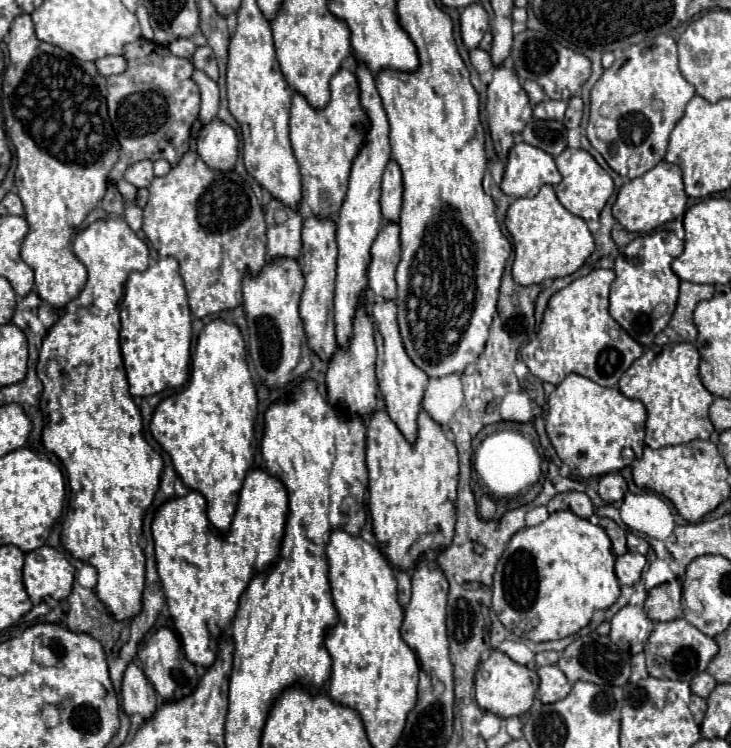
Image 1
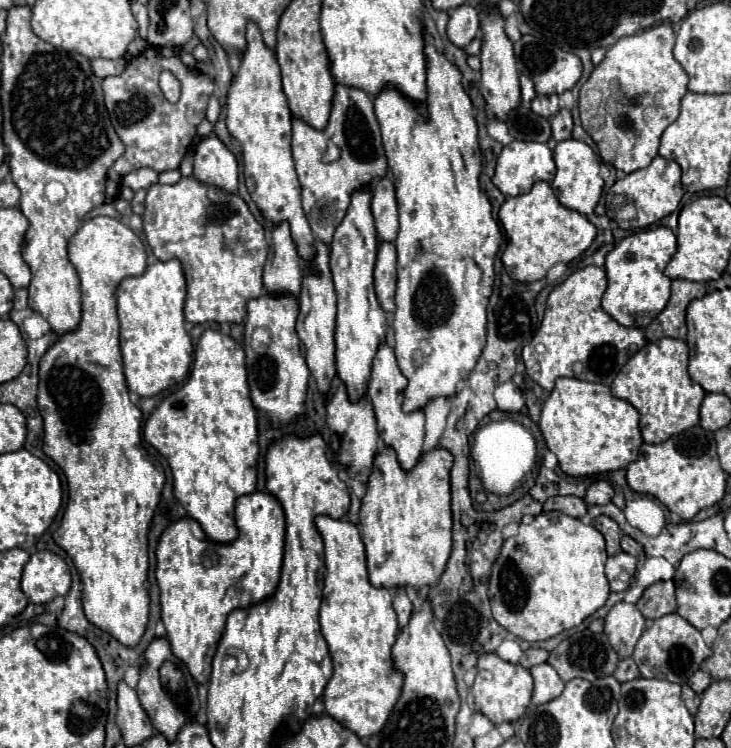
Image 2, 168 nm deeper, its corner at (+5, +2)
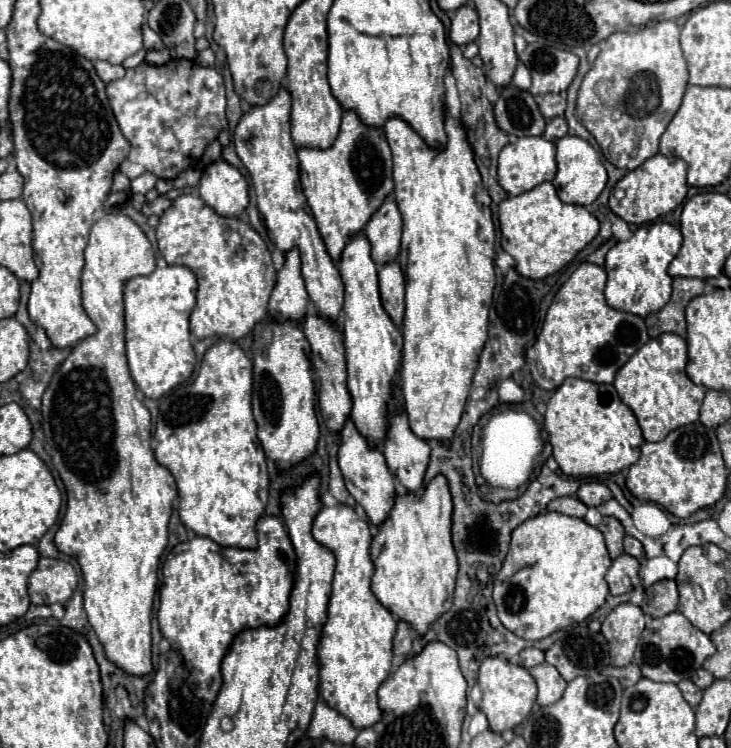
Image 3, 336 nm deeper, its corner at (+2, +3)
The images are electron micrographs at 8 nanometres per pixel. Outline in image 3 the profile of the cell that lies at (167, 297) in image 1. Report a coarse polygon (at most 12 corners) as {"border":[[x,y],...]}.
{"border":[[156,268],[124,288],[136,386],[158,400],[196,366],[196,276]]}

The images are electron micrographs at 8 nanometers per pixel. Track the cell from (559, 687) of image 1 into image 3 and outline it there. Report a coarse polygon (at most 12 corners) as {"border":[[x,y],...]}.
{"border":[[554,666],[530,668],[538,684],[538,704],[562,698],[566,680]]}

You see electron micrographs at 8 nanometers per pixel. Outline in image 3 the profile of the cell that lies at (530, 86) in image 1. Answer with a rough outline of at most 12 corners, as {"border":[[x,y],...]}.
{"border":[[524,64],[516,66],[512,76],[520,90],[528,90],[532,80]]}

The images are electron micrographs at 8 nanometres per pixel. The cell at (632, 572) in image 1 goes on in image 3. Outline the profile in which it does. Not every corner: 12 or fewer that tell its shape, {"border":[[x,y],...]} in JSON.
{"border":[[618,556],[606,572],[612,596],[640,584],[638,560]]}

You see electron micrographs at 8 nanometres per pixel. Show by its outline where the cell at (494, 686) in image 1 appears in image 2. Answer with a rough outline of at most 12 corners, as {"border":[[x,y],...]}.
{"border":[[495,653],[477,661],[477,709],[517,721],[533,695],[529,669]]}

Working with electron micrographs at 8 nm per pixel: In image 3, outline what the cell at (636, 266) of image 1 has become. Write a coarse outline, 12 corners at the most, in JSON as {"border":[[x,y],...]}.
{"border":[[666,222],[640,226],[606,254],[606,302],[658,312],[682,246]]}

